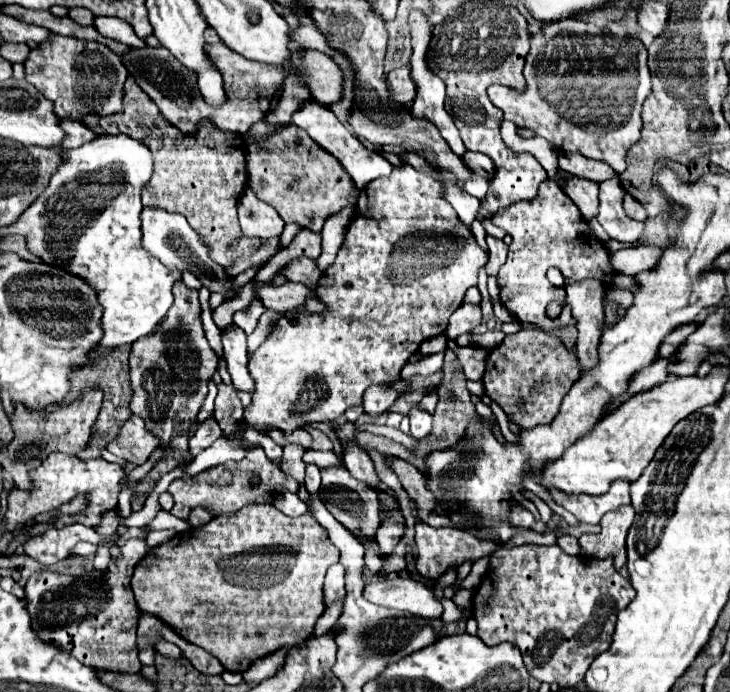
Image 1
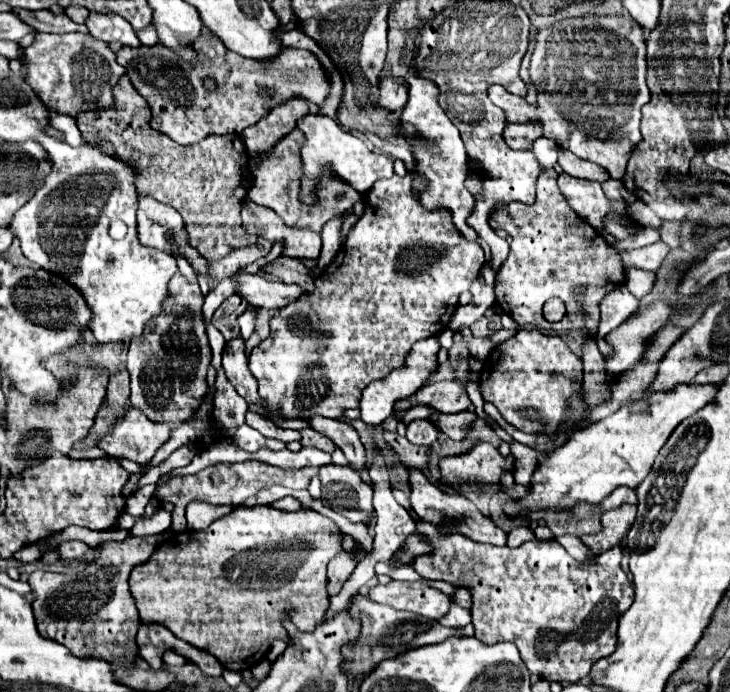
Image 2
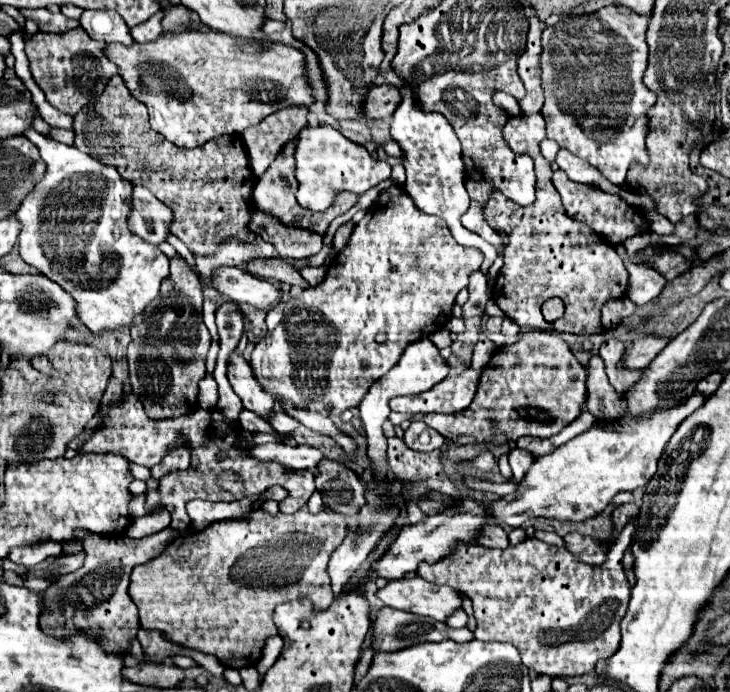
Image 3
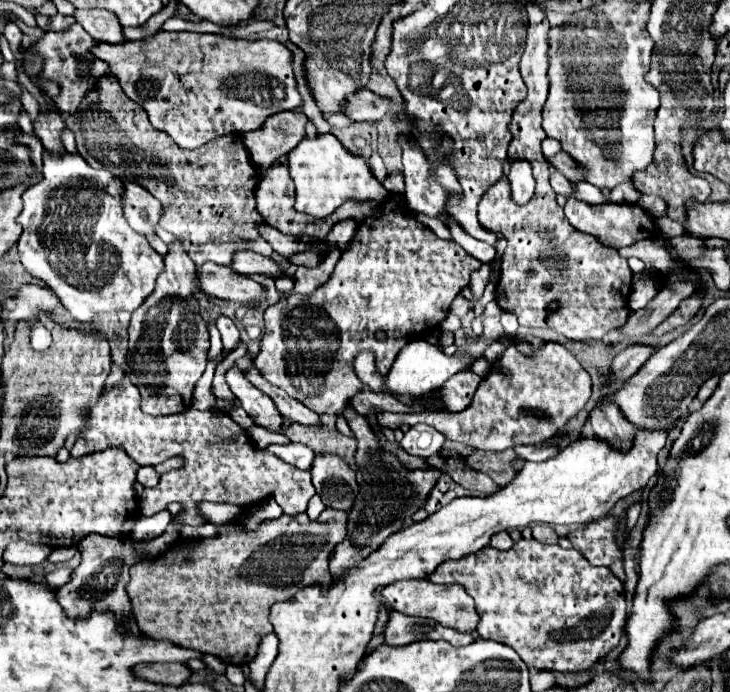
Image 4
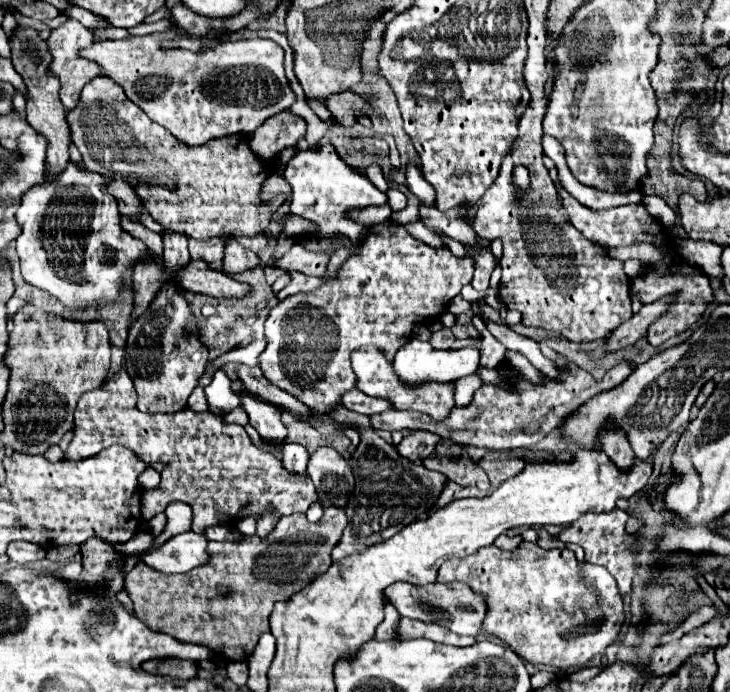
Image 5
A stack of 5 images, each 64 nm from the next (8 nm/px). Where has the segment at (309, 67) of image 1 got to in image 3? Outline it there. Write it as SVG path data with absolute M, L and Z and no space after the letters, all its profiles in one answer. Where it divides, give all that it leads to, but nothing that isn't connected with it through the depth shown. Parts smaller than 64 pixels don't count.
M208 30L160 34L158 40L150 44L108 44L104 52L118 66L128 90L148 106L152 130L160 132L170 142L182 148L200 146L222 134L240 134L248 126L258 124L264 116L286 106L314 104L304 52L282 44L266 48L262 54L244 54L236 48L236 42L230 36L224 36L216 30Z

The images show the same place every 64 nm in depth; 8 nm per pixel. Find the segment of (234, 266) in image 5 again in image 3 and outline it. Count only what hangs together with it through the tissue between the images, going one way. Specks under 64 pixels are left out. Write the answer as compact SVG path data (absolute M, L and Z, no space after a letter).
M266 258L266 260L252 260L248 264L248 272L252 272L258 278L272 278L290 286L308 288L310 284L300 276L300 270L294 268L288 260L282 258Z

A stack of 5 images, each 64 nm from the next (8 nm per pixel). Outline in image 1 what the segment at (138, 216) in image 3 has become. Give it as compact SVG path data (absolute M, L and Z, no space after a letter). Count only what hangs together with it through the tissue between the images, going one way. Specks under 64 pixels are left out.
M146 206L142 210L142 244L152 252L156 258L160 258L168 268L178 270L178 272L192 272L202 280L202 286L208 288L210 292L222 292L226 300L232 300L240 290L232 286L232 276L226 274L224 266L216 264L210 258L208 244L200 240L198 232L192 230L188 220L182 214L176 212L166 212L162 208L150 208Z

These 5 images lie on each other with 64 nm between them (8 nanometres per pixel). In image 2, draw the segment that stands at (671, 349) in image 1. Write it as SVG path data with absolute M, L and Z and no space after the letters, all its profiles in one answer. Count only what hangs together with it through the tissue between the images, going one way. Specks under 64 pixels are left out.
M668 324L664 330L660 330L658 336L654 336L652 346L650 346L648 352L646 352L644 362L660 362L660 360L666 356L668 348L672 348L672 344L682 336L684 330L686 330L686 328L674 326L674 324Z

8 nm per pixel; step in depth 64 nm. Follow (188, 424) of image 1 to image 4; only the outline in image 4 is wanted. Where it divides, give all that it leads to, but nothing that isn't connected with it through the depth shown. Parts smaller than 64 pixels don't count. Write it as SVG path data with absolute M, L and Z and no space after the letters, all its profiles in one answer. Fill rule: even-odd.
M174 242L168 246L168 254L164 256L166 262L166 270L158 276L156 282L156 290L152 292L152 296L148 296L148 300L132 314L130 320L130 346L128 346L128 378L132 380L132 384L140 390L142 394L142 408L144 412L152 414L152 416L160 416L160 414L176 414L176 412L184 412L192 406L192 392L196 382L200 380L200 376L204 374L206 368L206 354L210 348L210 340L208 340L208 330L206 330L206 322L202 318L202 310L198 300L192 296L194 290L198 290L198 272L194 262L190 260L190 256L186 254L182 242ZM142 344L160 344L160 352L156 352L154 356L150 354L150 348L142 346Z

